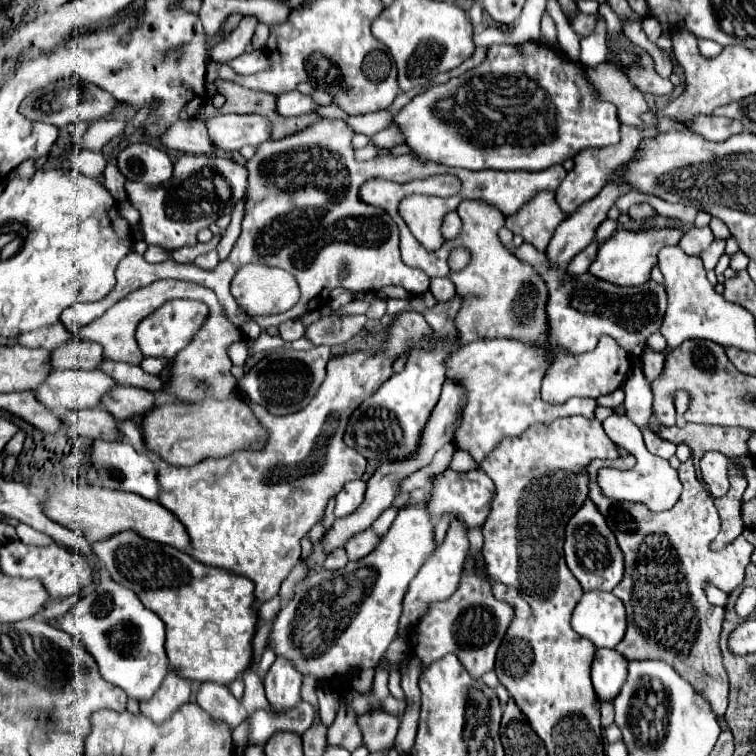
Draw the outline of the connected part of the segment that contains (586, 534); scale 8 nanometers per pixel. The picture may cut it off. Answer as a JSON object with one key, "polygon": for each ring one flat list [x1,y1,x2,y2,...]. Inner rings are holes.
{"polygon":[[585,499,583,507,569,519,565,527,565,559,567,567,581,583,583,591,613,591,613,587,623,579,623,555,615,541,615,535,605,523,605,517,599,513,591,499]]}

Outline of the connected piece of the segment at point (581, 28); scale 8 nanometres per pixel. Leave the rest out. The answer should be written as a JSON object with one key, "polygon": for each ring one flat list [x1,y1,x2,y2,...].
{"polygon":[[575,13,575,15,567,15,567,21,573,27,573,31,583,39,583,37,589,37,595,31,599,17,587,15,587,13]]}

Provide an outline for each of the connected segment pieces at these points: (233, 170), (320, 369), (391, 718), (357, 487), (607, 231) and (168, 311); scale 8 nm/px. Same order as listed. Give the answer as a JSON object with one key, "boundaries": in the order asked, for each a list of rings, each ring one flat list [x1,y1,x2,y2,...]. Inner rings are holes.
{"boundaries":[[[181,155,173,163,169,183,151,189,145,183,127,181,125,189,131,203,141,211,145,241,175,251,181,247,195,247,201,229,215,223,221,215,233,213,247,189,247,169,233,159,217,155]],[[313,347,309,351,281,351,281,353,273,353,273,355,287,355,287,357,267,357,261,359,253,369,249,369,241,381,239,381,239,389,241,393,253,401,259,403,261,407,265,407,269,413,273,415,289,415,295,413,299,409,303,409,315,395,315,391,319,389,319,383,325,377,325,365,331,357,331,347]],[[386,712,357,715,357,725,363,733,363,741,369,751,389,749,399,729,399,718],[383,719,387,723,383,723]],[[349,481,339,493,337,493,337,505,335,505,335,517,345,517,351,515,365,497,365,481]],[[605,219,603,223,601,223,601,227,595,231,595,241,597,243,603,243,605,239,609,239,613,233,615,233,615,229,617,229,619,225,617,225,617,221,611,221,611,219]],[[169,301,165,303,159,311,155,311,153,315,149,315,147,319,143,319,137,327,137,341,139,347,143,351,145,357,165,357,165,359,173,359,197,333,197,329,203,325,203,321,207,319,207,307,199,301]]]}

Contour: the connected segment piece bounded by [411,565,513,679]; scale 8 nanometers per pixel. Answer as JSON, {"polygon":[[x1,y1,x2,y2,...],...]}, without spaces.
{"polygon":[[471,565,467,567,467,571,463,571,457,591,449,599,433,603,429,613,423,619,419,619,411,643,415,645,415,655,423,661,423,667,441,659,447,653,455,653,463,667,475,679,479,679,481,675,493,669,495,653,501,645,507,625,511,623,511,617,513,609,491,595,491,585,487,577]]}

